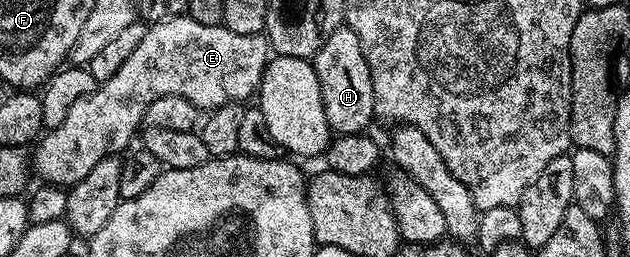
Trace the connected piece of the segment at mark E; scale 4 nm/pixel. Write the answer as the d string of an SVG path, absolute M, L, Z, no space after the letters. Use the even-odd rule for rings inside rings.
M188 16L165 17L162 21L155 21L147 29L144 40L140 40L136 52L124 60L116 76L101 83L92 96L76 100L60 128L46 130L41 135L40 141L33 147L34 154L32 150L33 173L35 170L42 177L41 181L51 186L75 186L92 172L92 168L96 168L96 164L100 164L100 160L121 155L127 149L125 146L133 140L134 133L135 138L139 133L138 125L143 125L146 109L152 100L160 100L160 96L184 96L184 100L202 112L215 110L228 102L245 103L259 93L262 74L271 57L270 43L262 34L237 34L223 25L196 24L196 20Z

